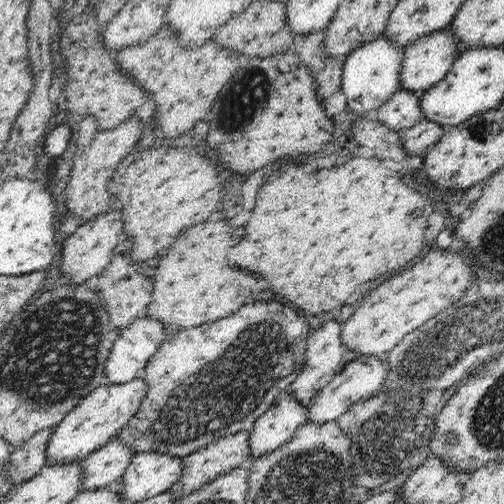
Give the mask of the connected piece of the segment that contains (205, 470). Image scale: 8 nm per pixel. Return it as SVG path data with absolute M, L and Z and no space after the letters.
M240 431L233 435L228 435L215 443L207 444L206 447L198 449L196 452L184 457L184 470L177 484L172 488L173 494L182 498L192 491L200 489L204 484L216 480L219 476L230 472L232 469L248 464L252 459L252 447L250 447L249 432Z

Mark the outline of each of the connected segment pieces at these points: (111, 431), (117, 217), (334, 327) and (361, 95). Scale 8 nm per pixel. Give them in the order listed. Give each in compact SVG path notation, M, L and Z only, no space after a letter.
M141 376L124 384L112 384L100 386L86 395L78 406L58 424L51 432L46 455L49 464L80 461L84 456L88 457L95 450L104 446L113 437L127 428L132 418L140 412L142 400L146 398L150 386Z
M117 206L81 223L63 243L64 272L72 272L76 283L84 283L89 276L102 272L110 264L112 254L123 239L123 233L124 215Z
M338 320L324 322L312 336L308 336L308 357L299 378L286 390L294 399L298 399L304 405L310 405L317 392L322 391L333 380L346 364L348 345L342 343L342 323Z
M386 32L356 47L343 61L342 88L347 96L347 107L359 114L365 110L376 110L388 102L395 92L401 91L402 54L403 48L396 45Z

